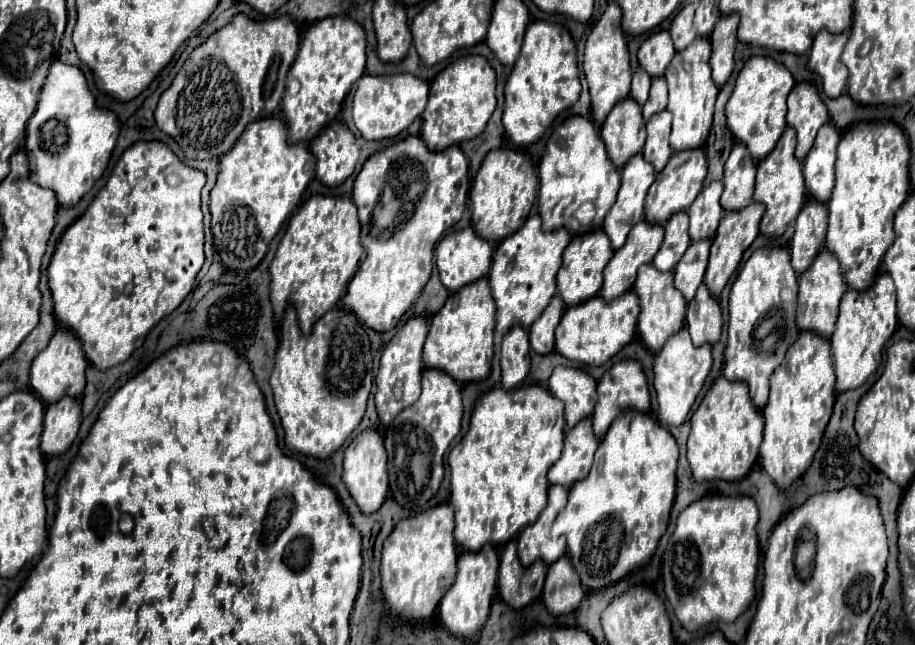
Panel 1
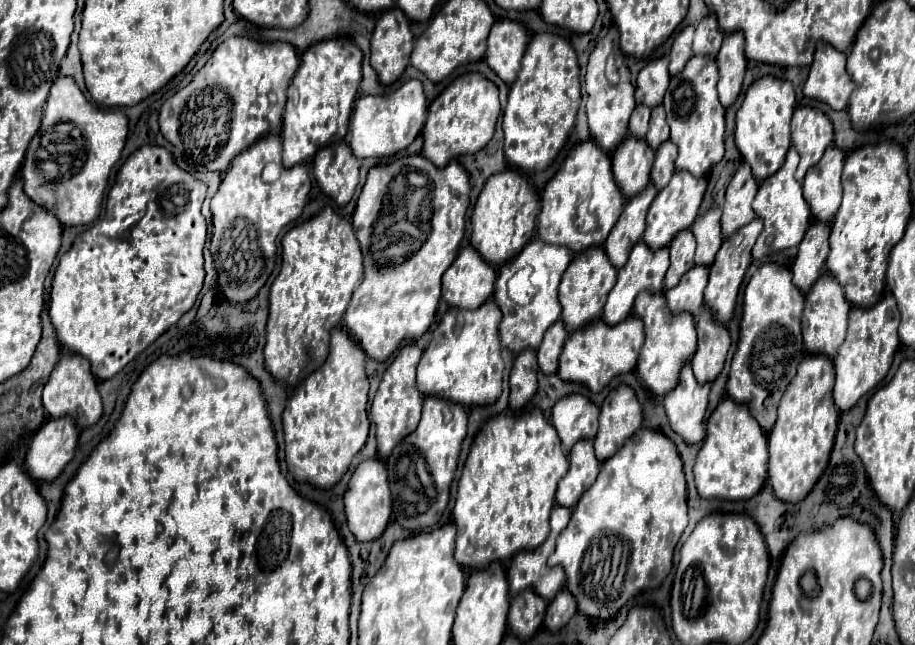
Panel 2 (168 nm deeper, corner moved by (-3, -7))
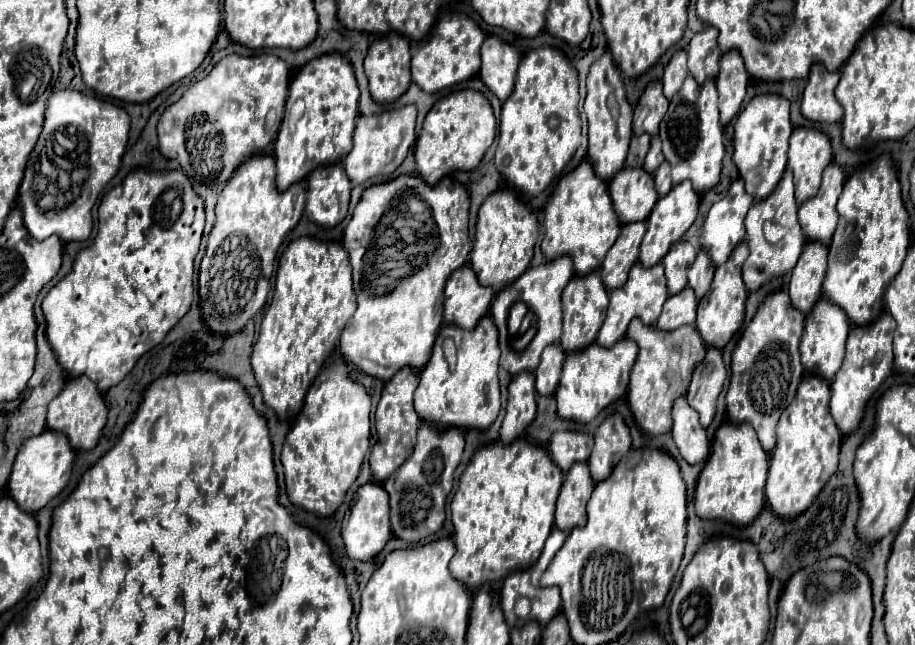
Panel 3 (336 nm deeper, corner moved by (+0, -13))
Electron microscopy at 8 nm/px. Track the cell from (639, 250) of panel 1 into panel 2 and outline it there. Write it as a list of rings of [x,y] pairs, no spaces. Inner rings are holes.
[[[639,241],[631,253],[629,253],[629,259],[627,263],[617,271],[617,281],[615,281],[615,287],[611,289],[609,297],[607,297],[607,303],[605,303],[605,309],[603,309],[603,321],[607,325],[615,325],[619,321],[623,321],[623,317],[629,317],[631,315],[631,309],[633,309],[633,301],[635,297],[649,289],[649,291],[661,291],[663,289],[663,277],[665,277],[665,271],[669,267],[669,253],[667,253],[667,247],[661,247],[657,251],[651,251],[643,241]]]

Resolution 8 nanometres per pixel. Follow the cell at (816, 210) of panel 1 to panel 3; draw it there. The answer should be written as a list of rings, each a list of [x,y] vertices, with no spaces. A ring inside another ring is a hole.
[[[806,243],[790,279],[792,307],[804,315],[812,311],[816,299],[822,297],[822,281],[826,275],[828,247],[822,243]]]

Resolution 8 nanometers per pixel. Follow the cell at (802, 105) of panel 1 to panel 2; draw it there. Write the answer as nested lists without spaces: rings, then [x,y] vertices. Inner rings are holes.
[[[797,107],[791,121],[791,141],[801,157],[795,171],[795,179],[803,181],[805,171],[813,167],[825,147],[833,143],[833,125],[827,115],[815,107]]]

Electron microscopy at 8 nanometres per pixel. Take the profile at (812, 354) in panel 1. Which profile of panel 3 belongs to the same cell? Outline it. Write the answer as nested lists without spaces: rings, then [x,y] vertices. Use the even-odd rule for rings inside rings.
[[[808,375],[800,383],[796,399],[778,421],[778,443],[770,453],[766,499],[770,509],[784,521],[792,521],[796,515],[804,513],[838,467],[842,433],[838,431],[828,405],[830,385],[820,377]]]

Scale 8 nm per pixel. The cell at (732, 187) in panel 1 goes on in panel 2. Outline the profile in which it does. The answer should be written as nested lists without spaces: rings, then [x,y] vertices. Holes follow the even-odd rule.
[[[743,161],[733,175],[731,183],[727,185],[725,193],[725,205],[723,205],[723,215],[721,215],[721,229],[723,237],[739,231],[743,225],[747,225],[755,213],[751,209],[751,201],[755,199],[759,181],[753,177],[751,167]]]

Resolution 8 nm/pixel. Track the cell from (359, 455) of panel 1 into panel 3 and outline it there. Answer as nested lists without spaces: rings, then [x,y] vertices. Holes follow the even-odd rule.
[[[370,481],[358,489],[358,501],[350,511],[348,521],[342,525],[342,539],[344,539],[346,555],[350,559],[374,559],[384,549],[384,545],[392,539],[388,493],[384,491],[382,485]]]

